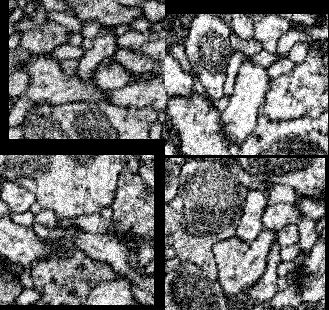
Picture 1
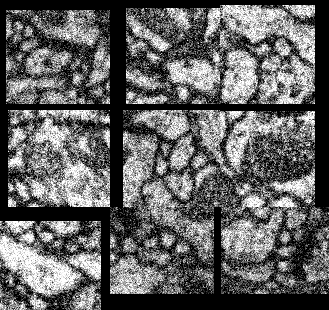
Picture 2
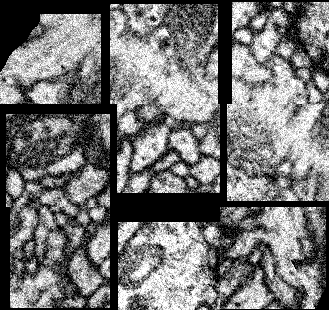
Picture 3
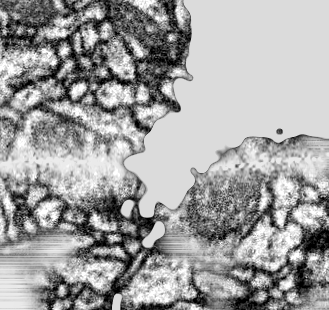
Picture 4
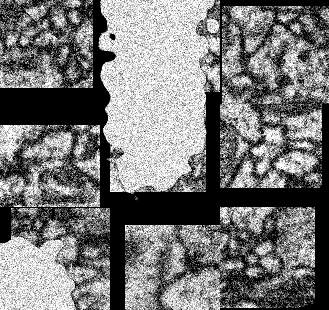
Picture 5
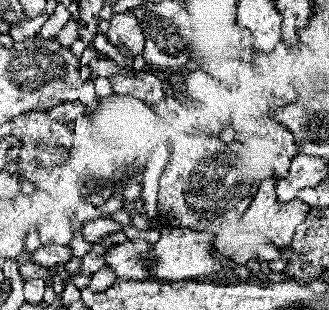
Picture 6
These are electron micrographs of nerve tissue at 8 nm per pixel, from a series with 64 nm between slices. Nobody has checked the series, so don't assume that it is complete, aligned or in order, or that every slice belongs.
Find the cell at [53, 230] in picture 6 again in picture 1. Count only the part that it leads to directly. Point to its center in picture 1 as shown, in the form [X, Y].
[19, 200]

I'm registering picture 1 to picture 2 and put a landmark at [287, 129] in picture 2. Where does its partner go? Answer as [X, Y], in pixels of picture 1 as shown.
[300, 136]

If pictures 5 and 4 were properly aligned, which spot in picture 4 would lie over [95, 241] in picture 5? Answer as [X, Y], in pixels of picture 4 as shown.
[84, 207]

